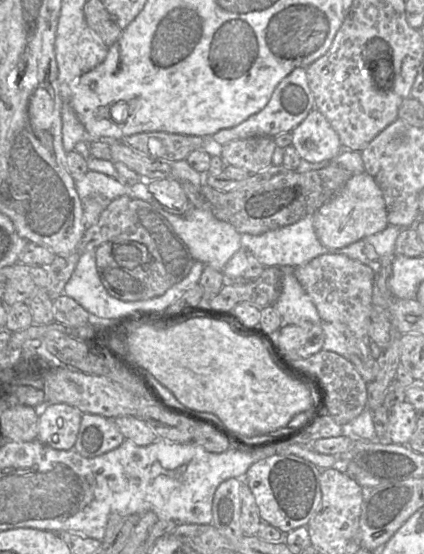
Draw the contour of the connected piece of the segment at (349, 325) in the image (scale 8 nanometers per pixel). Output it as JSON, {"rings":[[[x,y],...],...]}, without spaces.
{"rings":[[[324,254],[293,269],[293,274],[309,295],[321,322],[330,322],[346,338],[347,360],[366,383],[377,374],[377,363],[369,349],[368,318],[373,307],[375,273],[367,265],[341,254]]]}

